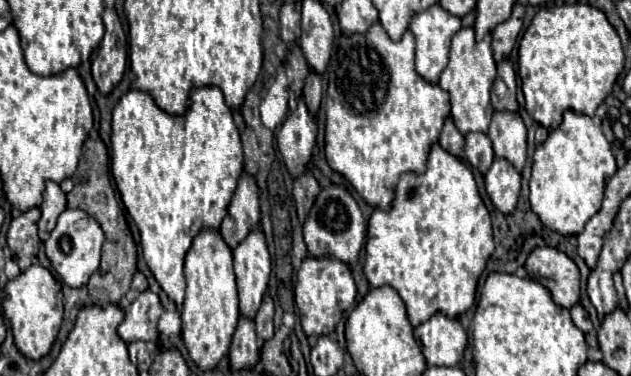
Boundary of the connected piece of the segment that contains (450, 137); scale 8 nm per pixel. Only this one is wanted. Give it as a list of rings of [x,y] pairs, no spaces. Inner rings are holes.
[[[446,118],[444,128],[440,132],[440,146],[444,146],[444,150],[448,150],[450,154],[460,156],[462,148],[464,148],[464,134],[454,126],[452,118]]]

